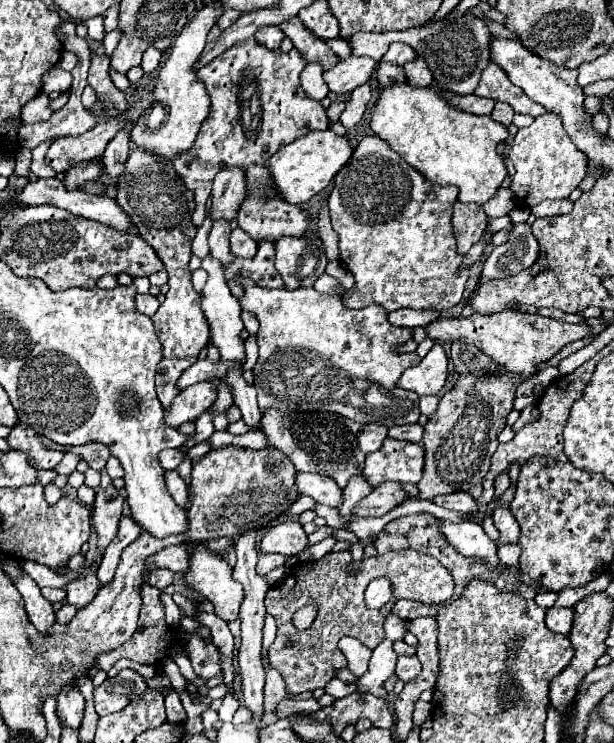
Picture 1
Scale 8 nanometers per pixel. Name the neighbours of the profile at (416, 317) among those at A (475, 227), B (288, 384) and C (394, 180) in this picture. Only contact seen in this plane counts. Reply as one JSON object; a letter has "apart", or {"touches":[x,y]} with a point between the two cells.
{"A":"apart","B":{"touches":[397,324]},"C":{"touches":[416,309]}}

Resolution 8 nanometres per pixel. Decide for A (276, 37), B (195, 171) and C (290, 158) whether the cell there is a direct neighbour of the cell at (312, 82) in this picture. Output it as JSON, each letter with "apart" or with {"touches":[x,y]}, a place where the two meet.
{"A":"apart","B":{"touches":[302,87]},"C":"apart"}

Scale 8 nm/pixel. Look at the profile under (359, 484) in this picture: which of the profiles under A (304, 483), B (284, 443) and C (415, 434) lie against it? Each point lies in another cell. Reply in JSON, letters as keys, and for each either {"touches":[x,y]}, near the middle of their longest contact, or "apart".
{"A":{"touches":[341,498]},"B":{"touches":[350,479]},"C":"apart"}

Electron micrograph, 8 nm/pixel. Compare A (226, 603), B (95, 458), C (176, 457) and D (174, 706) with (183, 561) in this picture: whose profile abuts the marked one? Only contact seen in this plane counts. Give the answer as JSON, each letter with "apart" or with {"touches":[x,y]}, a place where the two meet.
{"A":{"touches":[190,559]},"B":"apart","C":"apart","D":"apart"}

